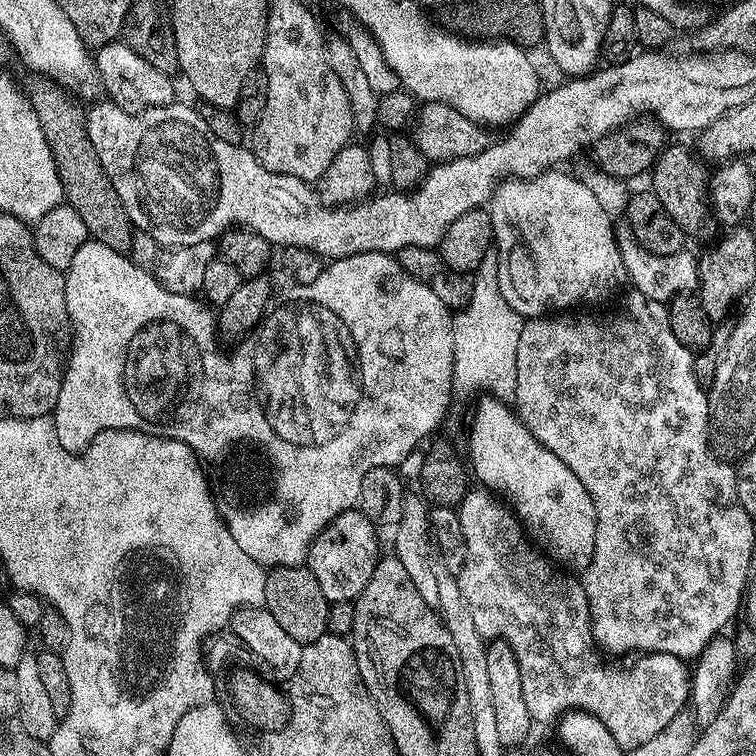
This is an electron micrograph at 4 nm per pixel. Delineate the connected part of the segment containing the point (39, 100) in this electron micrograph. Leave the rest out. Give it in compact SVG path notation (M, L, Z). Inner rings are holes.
M44 87L48 88L32 96L32 105L38 120L42 122L58 178L64 187L66 203L78 214L78 218L82 218L82 222L86 222L91 239L102 242L102 246L110 246L110 250L115 252L131 253L134 248L134 225L126 214L126 206L122 206L118 194L112 188L108 175L102 170L98 154L88 138L85 113L79 112L59 87Z

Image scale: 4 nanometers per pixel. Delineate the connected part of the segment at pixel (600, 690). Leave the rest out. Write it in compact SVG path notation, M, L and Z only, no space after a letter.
M476 486L469 490L466 498L462 498L458 511L462 538L466 542L466 562L458 577L462 598L466 598L470 605L478 634L485 638L501 638L514 650L522 670L522 698L526 698L526 706L537 725L559 721L569 710L588 712L597 716L606 730L614 734L614 742L618 742L620 748L631 750L650 742L650 738L657 736L671 720L685 711L690 700L690 674L684 670L685 661L665 652L647 653L648 676L640 664L632 664L629 668L604 665L598 641L592 635L592 615L583 583L572 577L575 575L557 567L543 551L533 547L507 503Z

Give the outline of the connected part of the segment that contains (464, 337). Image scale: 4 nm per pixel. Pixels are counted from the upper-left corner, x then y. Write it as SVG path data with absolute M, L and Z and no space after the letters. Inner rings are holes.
M490 254L482 258L476 267L472 281L472 297L468 305L459 309L452 317L452 345L454 346L454 366L452 374L457 385L465 384L468 388L493 388L493 393L500 394L503 388L515 389L518 382L518 338L522 317L510 306L498 290L496 277L496 257Z

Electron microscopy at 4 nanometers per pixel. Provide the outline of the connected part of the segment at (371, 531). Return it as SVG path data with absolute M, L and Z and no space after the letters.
M349 510L338 514L325 528L312 539L308 547L306 567L318 578L318 586L322 586L322 594L326 594L329 602L350 600L355 602L366 590L370 582L370 574L374 574L376 563L382 559L380 544L376 541L377 525L373 524L363 512Z

